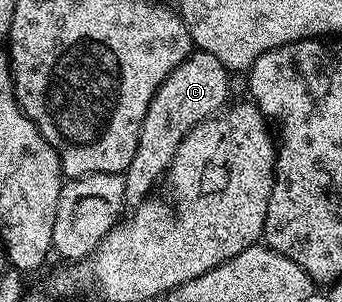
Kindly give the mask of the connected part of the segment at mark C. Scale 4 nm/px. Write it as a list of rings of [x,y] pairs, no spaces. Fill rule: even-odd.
[[[191,51],[190,56],[172,74],[168,74],[152,102],[148,114],[144,114],[144,126],[140,126],[140,142],[136,142],[136,154],[125,170],[126,198],[141,202],[151,195],[157,180],[161,181],[170,170],[170,163],[180,142],[203,120],[217,116],[227,107],[230,96],[231,73],[212,54]]]

